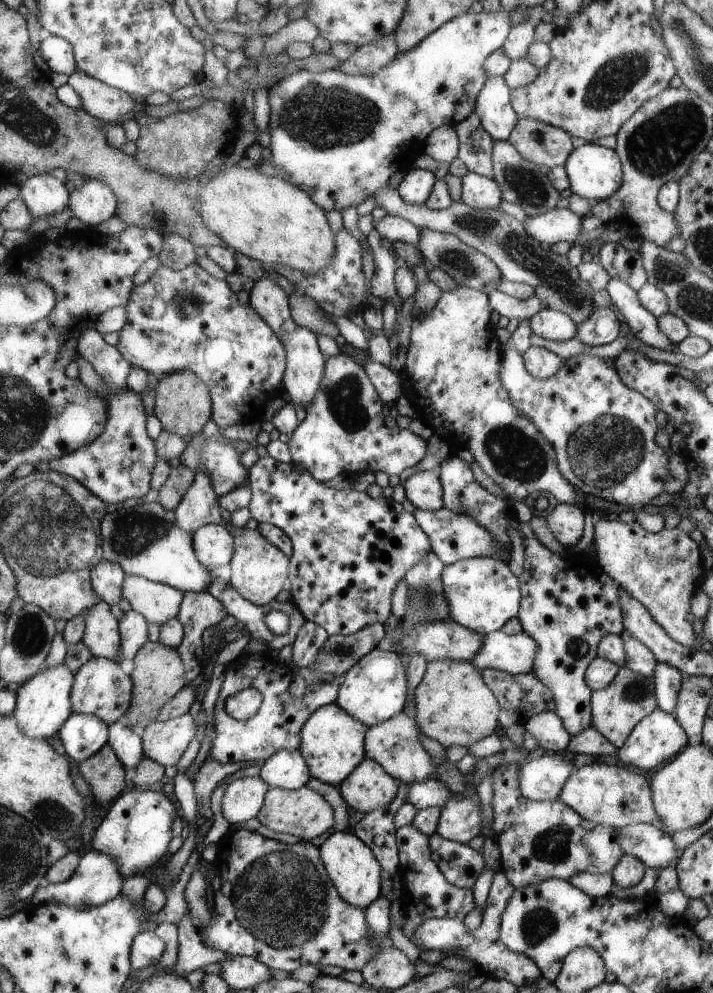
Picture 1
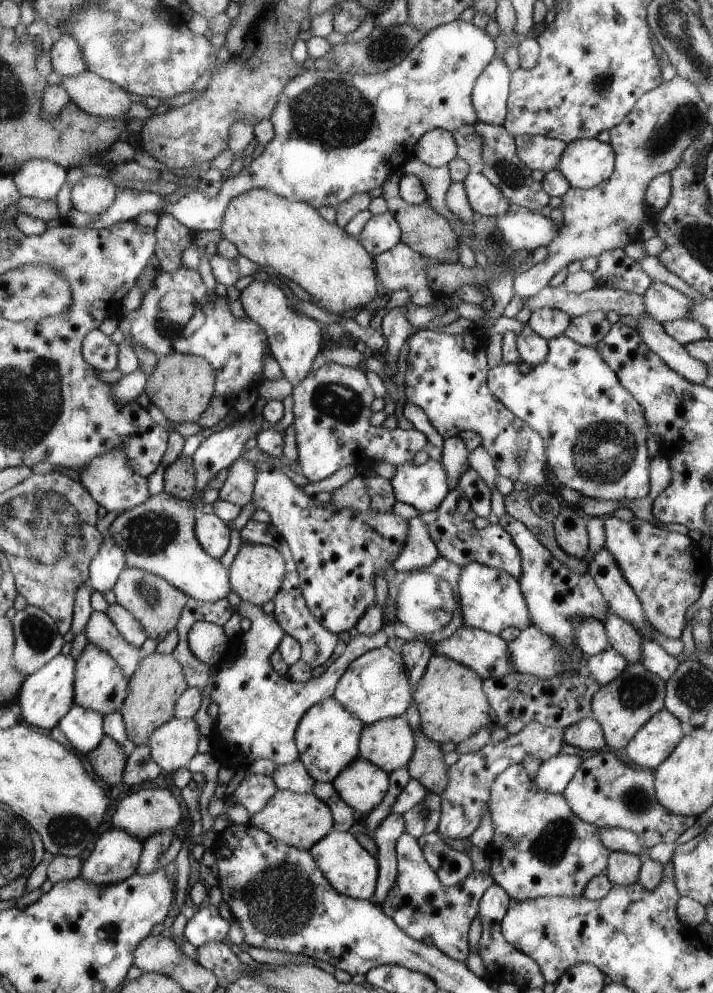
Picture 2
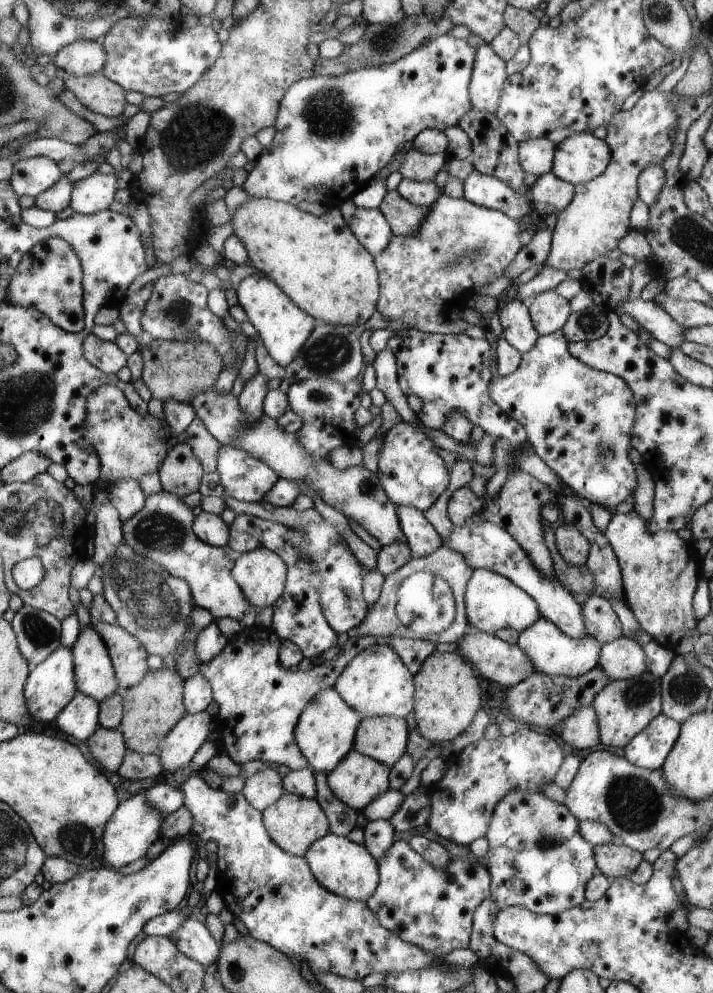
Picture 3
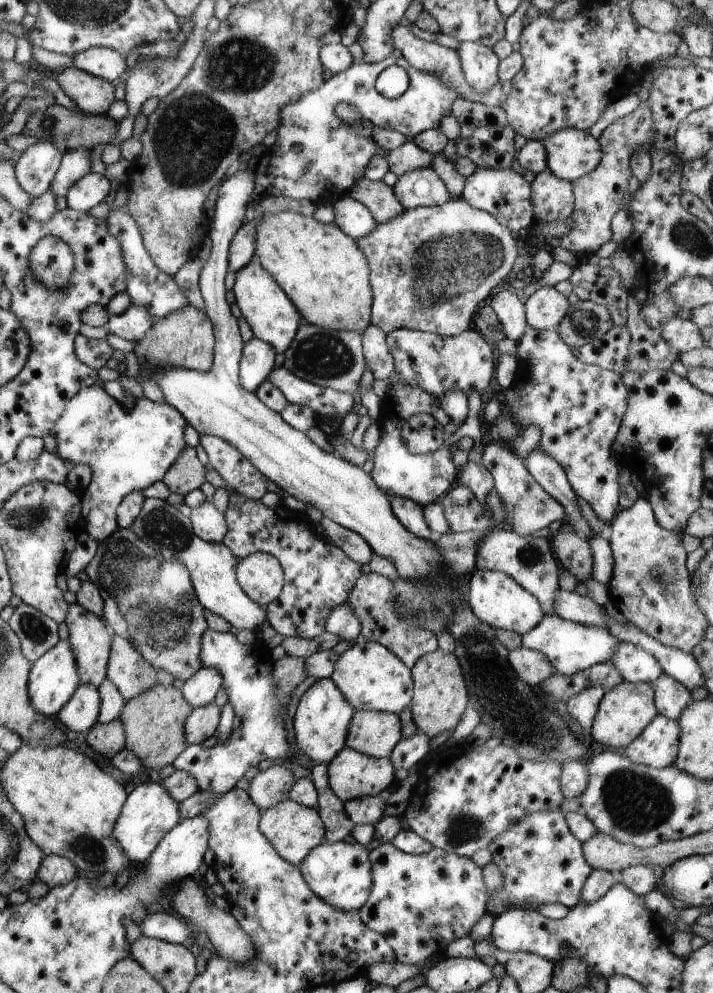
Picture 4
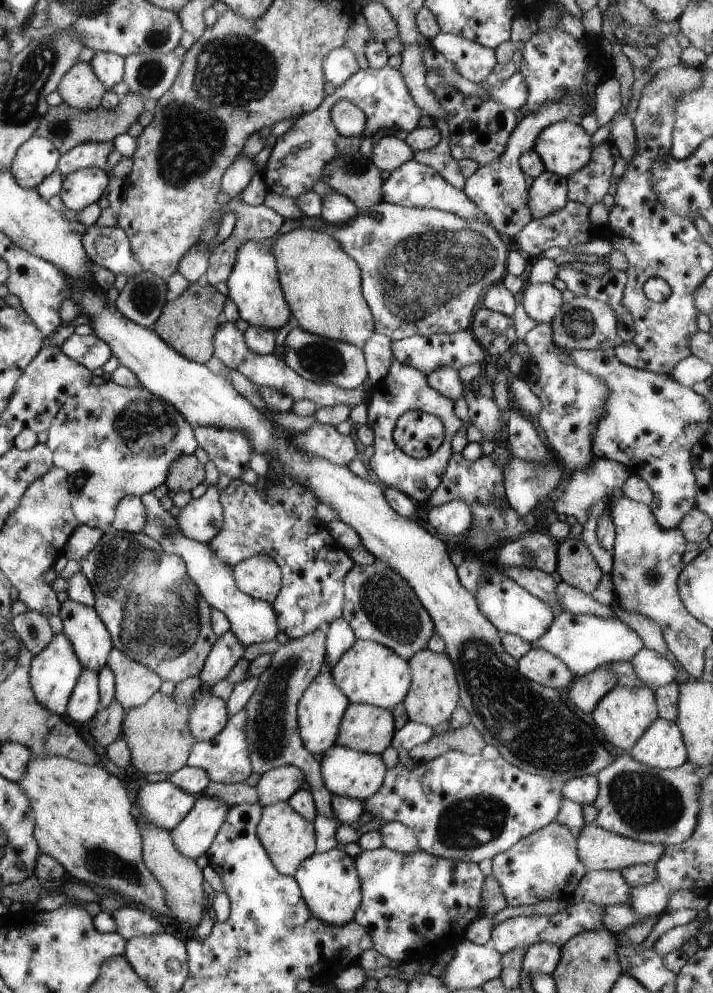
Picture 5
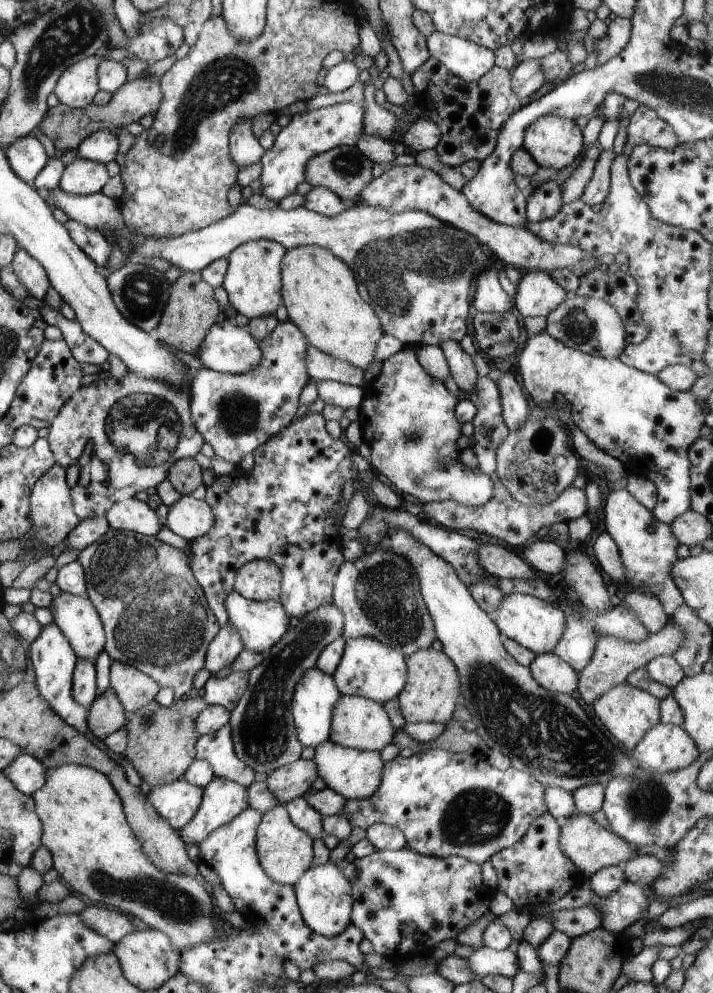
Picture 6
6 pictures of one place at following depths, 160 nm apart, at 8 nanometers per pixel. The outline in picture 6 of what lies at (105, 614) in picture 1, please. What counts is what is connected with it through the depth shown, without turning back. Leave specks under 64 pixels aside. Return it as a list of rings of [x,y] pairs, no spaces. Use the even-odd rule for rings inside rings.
[[[112,661],[110,680],[128,718],[140,711],[145,704],[154,701],[154,696],[161,689],[151,676],[118,661]]]

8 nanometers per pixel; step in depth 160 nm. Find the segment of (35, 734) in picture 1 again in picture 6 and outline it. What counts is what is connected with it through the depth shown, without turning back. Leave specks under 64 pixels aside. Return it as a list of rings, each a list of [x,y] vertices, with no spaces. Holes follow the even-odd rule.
[[[52,622],[42,627],[38,638],[31,642],[32,668],[36,671],[35,683],[44,700],[50,708],[66,724],[78,731],[78,734],[90,734],[91,730],[87,723],[87,708],[83,707],[72,693],[74,686],[74,672],[78,666],[79,655],[75,652],[74,646],[67,639],[67,635],[59,628],[59,625]]]

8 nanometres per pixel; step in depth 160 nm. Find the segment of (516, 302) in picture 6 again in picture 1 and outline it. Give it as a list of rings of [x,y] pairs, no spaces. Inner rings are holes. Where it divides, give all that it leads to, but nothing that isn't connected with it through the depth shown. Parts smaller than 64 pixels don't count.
[[[543,309],[530,319],[530,329],[538,337],[556,342],[572,339],[577,332],[577,326],[566,314],[552,309]]]

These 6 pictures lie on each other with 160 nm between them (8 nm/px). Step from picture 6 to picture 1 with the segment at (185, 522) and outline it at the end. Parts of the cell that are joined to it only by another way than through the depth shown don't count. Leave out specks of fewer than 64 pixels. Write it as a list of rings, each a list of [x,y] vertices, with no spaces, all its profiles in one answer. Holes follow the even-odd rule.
[[[206,524],[198,528],[191,536],[196,558],[213,571],[225,564],[230,564],[234,556],[232,534],[223,525]]]

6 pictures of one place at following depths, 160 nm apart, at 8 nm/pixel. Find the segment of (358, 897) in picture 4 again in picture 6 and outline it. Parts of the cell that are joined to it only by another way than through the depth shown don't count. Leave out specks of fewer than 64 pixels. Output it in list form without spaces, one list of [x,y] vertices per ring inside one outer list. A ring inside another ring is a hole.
[[[330,860],[326,864],[312,866],[293,887],[303,921],[312,932],[330,938],[338,936],[348,928],[353,900],[350,881],[344,876],[341,868],[331,864]]]

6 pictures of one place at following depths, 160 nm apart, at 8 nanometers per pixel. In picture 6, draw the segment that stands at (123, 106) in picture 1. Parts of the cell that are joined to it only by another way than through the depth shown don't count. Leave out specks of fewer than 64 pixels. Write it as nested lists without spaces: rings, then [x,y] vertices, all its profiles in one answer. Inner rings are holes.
[[[108,43],[96,54],[66,67],[53,90],[60,103],[73,109],[83,109],[92,102],[98,92],[98,70],[104,60],[103,55],[110,49],[114,47]]]

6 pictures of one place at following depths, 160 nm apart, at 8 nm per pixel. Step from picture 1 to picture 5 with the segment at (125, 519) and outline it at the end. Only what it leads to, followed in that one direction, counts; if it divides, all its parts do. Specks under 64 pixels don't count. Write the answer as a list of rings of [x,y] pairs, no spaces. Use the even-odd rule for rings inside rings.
[[[153,493],[144,495],[143,501],[146,512],[146,526],[143,534],[152,538],[164,552],[180,556],[184,560],[187,574],[196,584],[200,596],[214,610],[220,610],[227,618],[231,627],[231,632],[236,634],[236,639],[240,640],[244,647],[276,639],[279,633],[277,617],[272,604],[251,598],[241,592],[236,585],[233,576],[233,567],[228,566],[224,560],[220,560],[207,543],[191,540],[180,533],[176,517],[172,516],[168,510],[164,509],[159,499]]]

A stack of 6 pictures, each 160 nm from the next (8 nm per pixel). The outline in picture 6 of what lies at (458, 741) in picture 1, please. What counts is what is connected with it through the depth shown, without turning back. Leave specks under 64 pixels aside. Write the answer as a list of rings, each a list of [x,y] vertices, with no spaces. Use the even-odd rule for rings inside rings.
[[[432,647],[416,651],[406,661],[407,675],[403,691],[397,696],[400,712],[406,723],[442,723],[452,719],[456,703],[460,702],[460,679],[455,664]]]

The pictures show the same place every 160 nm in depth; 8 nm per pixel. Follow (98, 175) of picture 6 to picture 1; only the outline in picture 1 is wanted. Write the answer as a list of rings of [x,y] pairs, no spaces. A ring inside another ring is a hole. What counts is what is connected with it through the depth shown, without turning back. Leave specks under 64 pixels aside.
[[[86,179],[77,183],[68,207],[74,217],[94,228],[116,214],[116,195],[104,181]]]

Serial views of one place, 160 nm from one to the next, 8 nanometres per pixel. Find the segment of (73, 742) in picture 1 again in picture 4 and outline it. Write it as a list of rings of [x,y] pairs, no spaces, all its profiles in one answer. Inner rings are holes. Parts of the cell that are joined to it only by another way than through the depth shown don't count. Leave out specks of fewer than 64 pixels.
[[[81,682],[66,706],[59,711],[57,719],[69,731],[85,733],[98,722],[100,706],[102,706],[102,694],[99,689]]]

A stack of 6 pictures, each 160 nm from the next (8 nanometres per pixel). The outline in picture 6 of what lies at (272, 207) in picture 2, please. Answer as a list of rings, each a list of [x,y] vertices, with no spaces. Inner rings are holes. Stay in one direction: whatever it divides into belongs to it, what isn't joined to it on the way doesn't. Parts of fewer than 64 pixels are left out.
[[[304,245],[288,249],[283,256],[281,295],[289,321],[302,331],[309,345],[362,370],[375,360],[376,343],[384,335],[380,319],[370,304],[360,296],[352,270],[332,252],[318,246]]]

